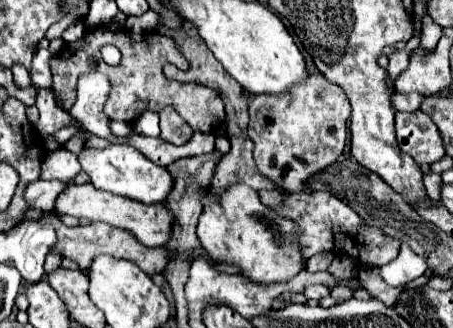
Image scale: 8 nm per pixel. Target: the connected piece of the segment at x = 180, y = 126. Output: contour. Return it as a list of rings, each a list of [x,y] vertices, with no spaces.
[[[163,109],[159,113],[161,117],[161,139],[173,145],[183,145],[185,141],[191,139],[193,131],[191,127],[175,113],[175,109]]]

